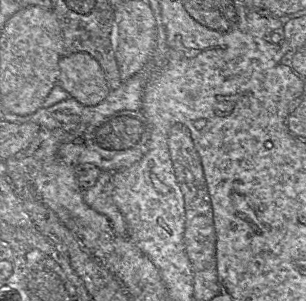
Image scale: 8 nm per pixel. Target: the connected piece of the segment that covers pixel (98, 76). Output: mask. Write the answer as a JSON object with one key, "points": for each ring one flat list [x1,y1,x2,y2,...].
{"points":[[86,52,61,57,58,83,85,106,99,104,111,90,99,62]]}

